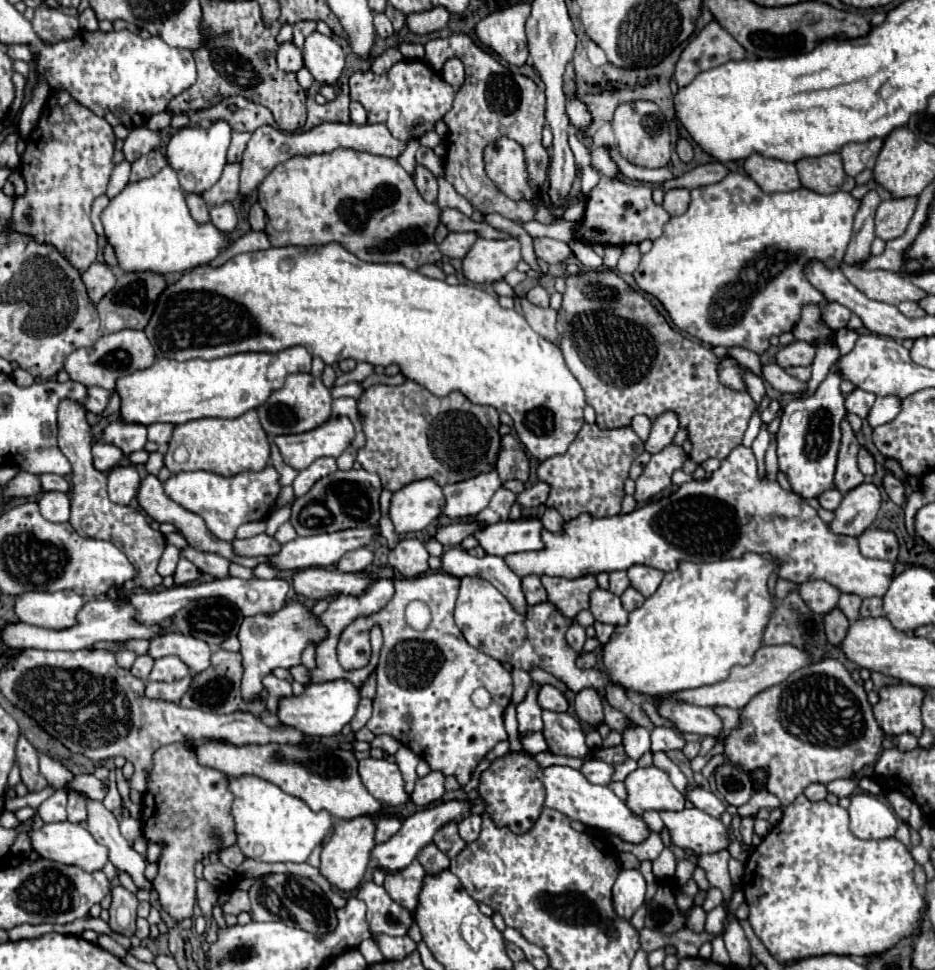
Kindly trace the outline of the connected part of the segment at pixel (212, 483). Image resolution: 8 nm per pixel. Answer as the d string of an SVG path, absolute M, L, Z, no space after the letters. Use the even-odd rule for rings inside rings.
M272 465L266 469L252 473L238 473L232 477L222 477L208 471L190 471L190 473L176 473L164 483L166 495L182 505L184 509L200 515L206 523L206 527L222 541L232 541L236 535L236 529L242 523L248 521L260 521L266 519L276 503L276 497L280 493L278 473Z

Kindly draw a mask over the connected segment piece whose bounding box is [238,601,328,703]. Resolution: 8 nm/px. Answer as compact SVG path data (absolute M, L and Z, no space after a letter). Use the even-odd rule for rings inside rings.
M288 601L280 611L276 613L258 613L252 617L244 617L238 641L240 641L240 655L242 655L242 699L246 703L258 699L258 695L264 691L262 679L270 675L274 669L284 667L292 669L302 663L302 651L308 645L318 647L328 637L328 629L322 625L318 615L314 615L304 603L300 601Z

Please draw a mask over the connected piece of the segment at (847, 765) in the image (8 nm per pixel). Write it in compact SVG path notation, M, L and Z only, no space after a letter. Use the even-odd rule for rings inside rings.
M822 659L822 661L818 661L818 663L806 665L806 667L798 669L798 671L794 671L786 681L782 681L782 683L778 683L778 685L774 685L774 687L762 691L762 693L758 693L758 695L742 709L742 713L740 713L740 723L742 723L742 727L736 727L736 729L730 733L730 737L726 737L726 757L728 757L734 765L742 767L742 769L748 771L748 773L754 773L754 771L766 773L766 783L764 783L764 787L766 787L772 795L776 795L784 807L790 805L790 803L792 803L808 785L812 785L812 783L828 785L828 783L834 781L834 779L852 779L852 777L858 775L866 765L872 765L872 763L878 759L878 755L882 753L882 737L884 737L884 733L882 733L880 725L878 725L876 719L874 719L872 705L870 705L868 699L866 699L866 691L864 691L864 687L860 687L860 685L850 677L850 673L846 671L846 667L844 667L840 661L836 661L836 659Z

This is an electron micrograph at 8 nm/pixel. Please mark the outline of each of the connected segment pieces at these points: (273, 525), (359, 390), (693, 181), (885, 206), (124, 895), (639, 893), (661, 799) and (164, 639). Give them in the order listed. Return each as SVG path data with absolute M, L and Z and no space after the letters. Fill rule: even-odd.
M286 505L286 507L280 507L278 511L274 511L272 515L270 515L270 519L268 519L268 529L266 529L266 533L272 537L274 533L276 533L276 529L282 525L282 523L286 523L290 519L290 505Z
M350 382L349 384L333 387L331 389L331 395L333 399L340 397L353 397L358 400L363 394L364 389L360 382Z
M718 161L716 163L706 163L706 165L694 167L692 171L684 173L682 177L664 181L662 189L670 191L670 189L680 189L680 187L686 187L686 189L704 187L704 185L712 185L712 183L722 181L726 175L728 175L728 169L726 169L724 163L718 163Z
M904 197L904 199L884 199L876 211L876 235L882 241L898 239L918 205L918 197Z
M114 887L112 889L112 905L110 905L110 929L132 937L136 931L136 909L138 909L138 899L134 893L130 893L128 889Z
M622 869L612 887L612 903L618 917L630 921L634 911L644 903L646 881L638 869Z
M638 767L624 779L628 797L628 809L642 817L644 811L682 811L684 797L682 793L670 783L670 777L658 767Z
M166 633L150 639L150 649L148 655L152 659L176 655L180 657L192 673L204 671L210 665L210 655L212 649L208 647L206 641L192 637L192 635L182 635L182 633Z

